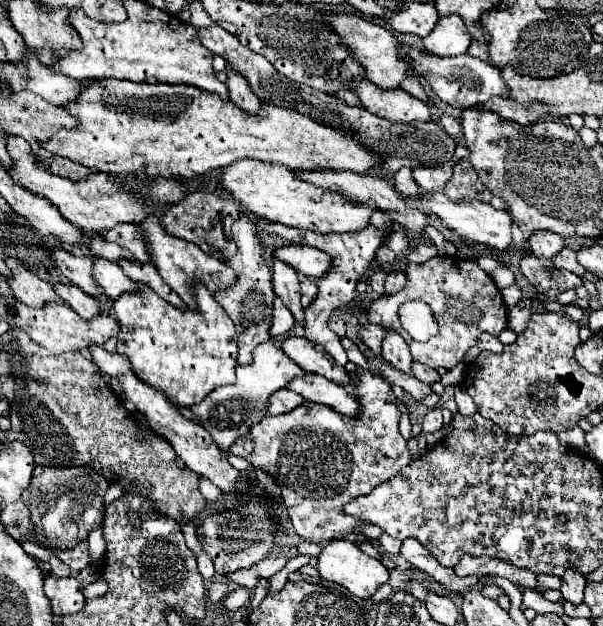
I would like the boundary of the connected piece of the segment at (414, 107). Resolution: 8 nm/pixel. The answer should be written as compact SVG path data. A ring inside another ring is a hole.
M365 77L355 79L355 95L359 97L359 107L371 111L377 117L397 121L397 123L413 123L431 119L427 103L411 97L403 89L385 91Z

